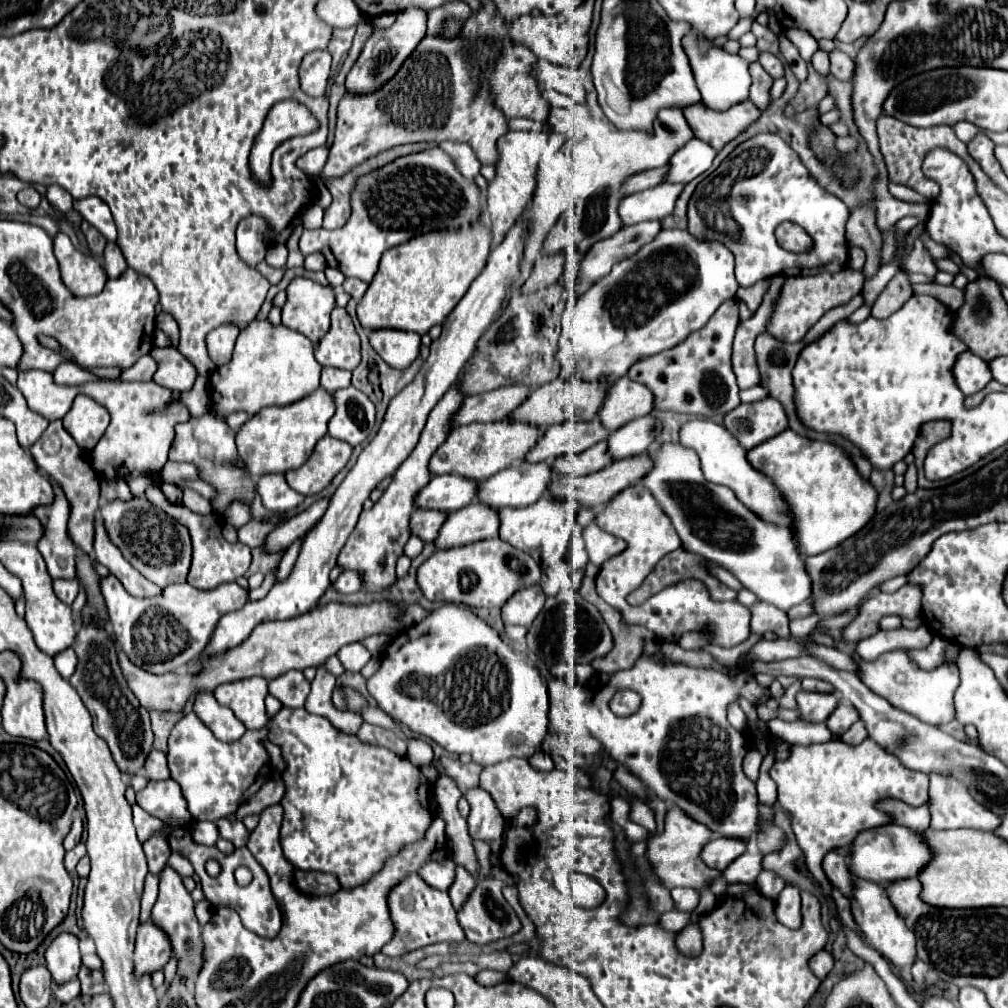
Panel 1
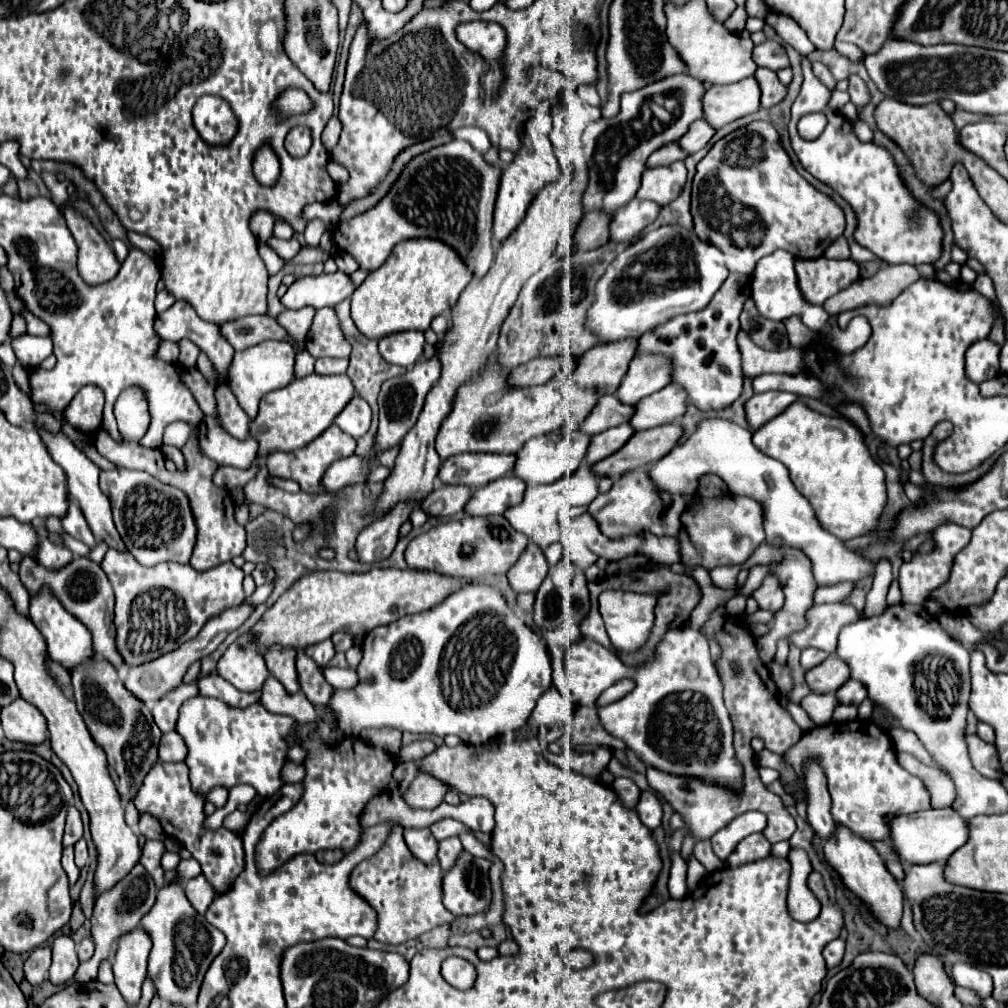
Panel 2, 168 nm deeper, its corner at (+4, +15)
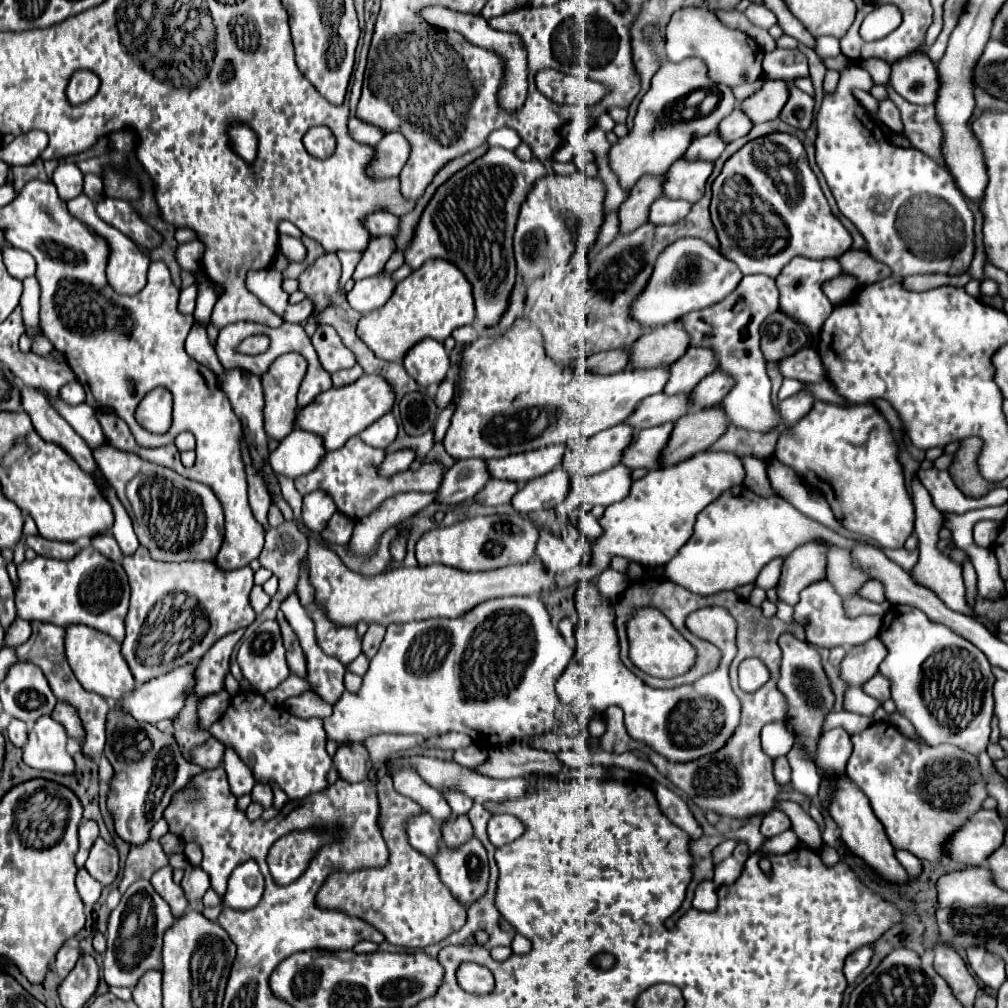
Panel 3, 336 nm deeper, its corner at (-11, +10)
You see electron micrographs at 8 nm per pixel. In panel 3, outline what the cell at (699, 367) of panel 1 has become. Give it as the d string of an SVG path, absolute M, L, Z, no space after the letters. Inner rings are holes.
M746 275L724 301L682 317L682 323L692 337L690 345L714 349L718 357L718 369L724 369L726 373L736 377L736 387L722 401L722 407L728 413L730 421L736 427L758 433L782 433L788 429L778 409L772 405L772 383L766 375L766 359L760 351L760 325L774 311L778 311L778 289L774 279L764 275Z

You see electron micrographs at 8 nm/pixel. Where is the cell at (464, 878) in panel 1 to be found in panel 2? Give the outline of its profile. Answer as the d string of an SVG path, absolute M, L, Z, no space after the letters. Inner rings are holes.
M451 836L451 838L445 838L439 842L439 864L441 864L441 870L447 872L449 868L453 868L453 864L457 862L457 856L463 852L463 846L459 842L457 836Z

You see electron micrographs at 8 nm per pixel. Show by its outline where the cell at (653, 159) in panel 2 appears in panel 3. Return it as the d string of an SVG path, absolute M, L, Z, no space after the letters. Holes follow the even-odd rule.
M718 131L710 133L710 135L704 135L704 137L698 137L696 141L692 141L692 145L688 147L686 151L686 159L704 159L704 161L716 161L722 151L726 149L726 141L720 137Z

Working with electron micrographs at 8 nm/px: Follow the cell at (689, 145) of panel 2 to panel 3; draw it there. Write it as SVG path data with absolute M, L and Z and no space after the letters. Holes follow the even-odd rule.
M736 107L718 127L720 135L726 139L726 141L736 141L744 135L748 135L748 131L752 129L752 119L748 115L744 115L744 111L740 107Z

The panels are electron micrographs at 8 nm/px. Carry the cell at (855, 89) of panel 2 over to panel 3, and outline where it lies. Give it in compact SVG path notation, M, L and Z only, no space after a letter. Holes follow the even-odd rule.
M890 99L880 101L878 119L880 119L880 123L884 127L888 127L890 131L894 131L896 135L902 135L904 133L904 125L902 125L902 119L900 119L900 111L896 109L896 105Z

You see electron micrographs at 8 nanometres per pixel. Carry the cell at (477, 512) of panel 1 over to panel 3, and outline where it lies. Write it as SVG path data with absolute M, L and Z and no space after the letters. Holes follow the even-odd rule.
M556 467L550 473L528 481L526 487L514 495L512 505L518 513L552 509L560 505L568 497L568 493L570 493L570 475L564 469Z

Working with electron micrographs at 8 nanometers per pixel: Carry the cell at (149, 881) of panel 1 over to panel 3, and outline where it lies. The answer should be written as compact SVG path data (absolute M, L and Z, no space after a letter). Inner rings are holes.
M136 881L110 913L108 947L104 953L104 979L110 987L134 987L148 969L160 969L160 949L166 929L174 923L170 907L154 891L150 881Z

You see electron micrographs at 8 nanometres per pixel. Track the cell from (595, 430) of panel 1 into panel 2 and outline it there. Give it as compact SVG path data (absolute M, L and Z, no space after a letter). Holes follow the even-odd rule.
M607 394L601 396L601 400L597 400L597 408L593 408L593 412L589 412L589 416L579 424L579 430L589 432L589 436L593 436L613 426L625 424L631 418L631 414L633 414L631 406L621 404L615 394Z

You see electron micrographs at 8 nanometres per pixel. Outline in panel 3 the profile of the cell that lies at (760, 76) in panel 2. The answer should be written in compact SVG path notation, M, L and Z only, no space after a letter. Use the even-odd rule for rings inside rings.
M792 85L790 87L790 99L780 113L780 119L784 123L792 125L794 129L806 131L814 121L814 99Z

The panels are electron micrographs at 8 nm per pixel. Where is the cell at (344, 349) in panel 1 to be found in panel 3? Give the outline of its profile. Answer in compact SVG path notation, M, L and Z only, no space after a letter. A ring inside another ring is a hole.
M320 325L318 327L318 331L312 337L312 345L316 349L316 355L318 355L320 365L328 373L336 373L340 369L350 369L350 367L356 365L354 353L350 353L342 345L338 333L330 325Z

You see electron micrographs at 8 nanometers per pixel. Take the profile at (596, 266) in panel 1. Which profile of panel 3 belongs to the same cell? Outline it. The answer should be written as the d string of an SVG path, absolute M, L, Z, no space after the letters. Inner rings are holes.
M660 197L652 207L650 207L650 223L654 225L668 225L668 223L676 223L680 219L684 219L688 215L688 211L692 209L692 203L688 201L680 201L680 199L666 199Z

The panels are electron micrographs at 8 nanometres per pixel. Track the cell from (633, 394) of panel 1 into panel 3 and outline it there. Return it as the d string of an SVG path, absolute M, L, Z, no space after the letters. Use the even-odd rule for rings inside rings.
M690 347L682 359L670 365L670 379L664 393L690 393L706 375L714 373L718 367L716 353L704 347Z

